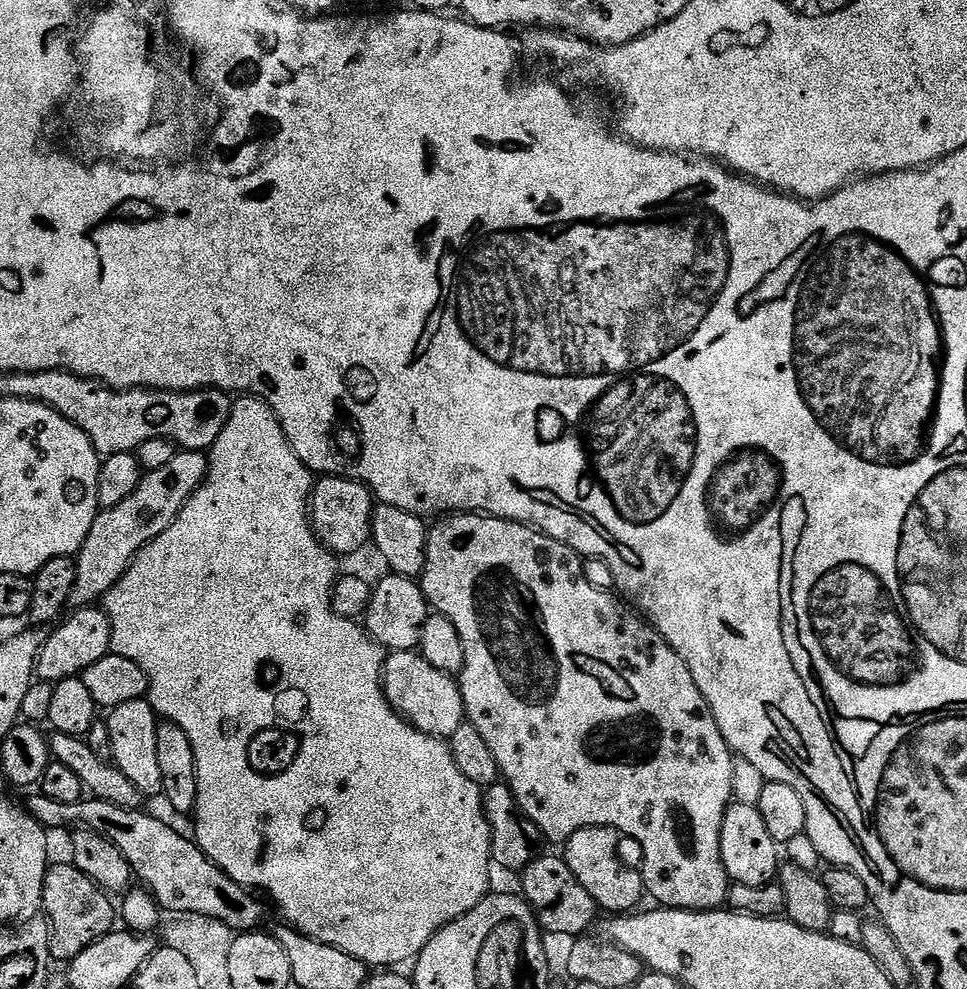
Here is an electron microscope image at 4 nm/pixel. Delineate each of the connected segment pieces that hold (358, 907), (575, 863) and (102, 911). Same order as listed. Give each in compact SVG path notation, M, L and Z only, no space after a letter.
M241 395L233 403L232 416L226 422L222 434L218 434L218 438L212 443L207 457L208 476L203 484L200 485L198 491L186 501L184 509L178 514L176 521L162 535L151 540L134 557L132 565L126 570L126 574L122 574L119 582L104 595L102 607L104 613L110 618L112 652L122 658L130 658L130 662L134 662L134 666L142 666L142 670L148 675L148 694L146 699L151 704L152 709L155 710L157 717L163 718L169 724L182 726L182 730L186 730L186 734L190 738L190 746L194 746L196 773L198 774L198 798L196 799L194 813L194 819L196 819L196 833L194 833L196 845L227 876L234 878L234 882L238 882L238 886L255 890L257 893L265 892L280 907L281 914L285 916L283 919L302 935L324 943L326 946L336 947L338 950L345 951L346 954L353 955L354 958L360 959L376 970L388 970L393 966L400 966L396 964L406 963L407 960L408 963L415 961L421 950L426 946L426 942L430 942L430 938L434 938L434 934L438 930L442 930L450 922L462 918L462 914L474 910L474 906L478 906L478 902L482 902L484 897L489 895L488 879L491 878L492 872L494 873L494 865L492 863L492 835L490 834L488 819L484 813L483 791L474 782L470 782L470 778L466 778L466 774L462 774L462 770L458 770L458 762L454 762L454 754L451 747L441 737L422 734L422 730L418 730L413 724L409 724L404 717L399 716L393 710L386 698L382 683L382 669L386 659L385 649L381 648L379 642L373 640L357 621L347 620L333 612L332 587L336 585L338 579L338 571L336 572L338 560L333 553L324 547L324 544L312 530L310 501L314 487L314 474L305 466L302 458L298 458L298 454L294 454L294 450L280 425L280 419L274 414L274 410L270 410L270 406L266 401L260 400L257 396Z
M583 828L575 832L562 849L564 860L570 866L570 870L574 870L574 878L578 878L578 882L582 882L582 886L588 891L590 898L594 898L597 909L604 911L605 908L606 911L612 912L608 914L631 913L641 907L640 899L645 899L646 896L643 875L637 869L635 872L634 869L627 868L623 858L620 857L620 840L622 841L621 833L614 828Z
M71 862L65 864L53 863L44 879L43 915L49 928L52 929L52 958L53 961L70 962L86 946L98 942L102 937L113 931L117 923L118 912L110 901L109 893L98 887L82 870L78 870Z

